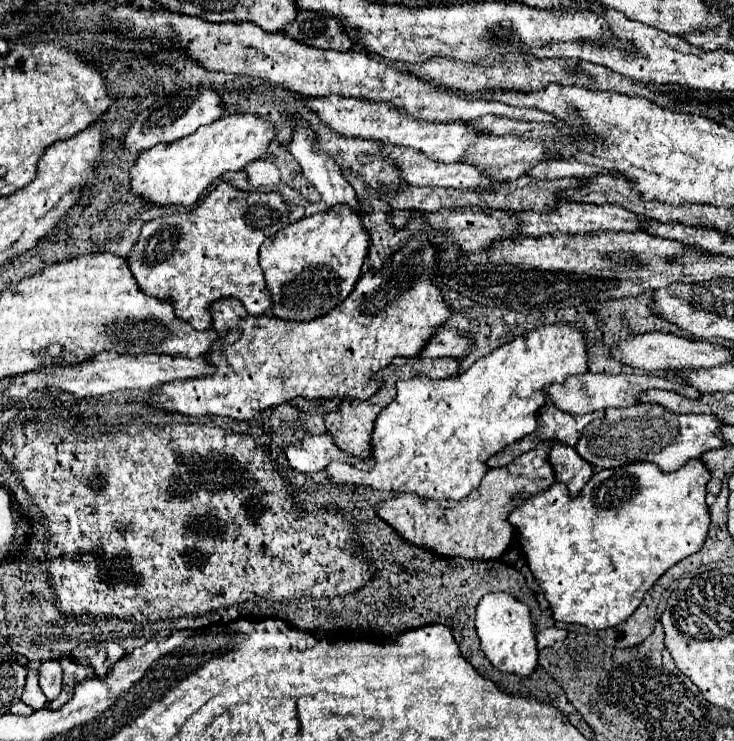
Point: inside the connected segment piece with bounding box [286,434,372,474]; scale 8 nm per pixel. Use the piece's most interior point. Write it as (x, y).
(312, 454)

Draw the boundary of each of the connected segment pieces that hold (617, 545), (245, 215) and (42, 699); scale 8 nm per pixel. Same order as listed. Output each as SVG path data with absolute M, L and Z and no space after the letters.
M694 458L690 462L686 462L682 468L678 468L676 472L672 474L664 474L658 470L656 464L650 464L650 462L636 462L636 464L630 464L630 466L622 466L622 468L614 468L614 470L600 470L596 472L590 482L582 488L580 496L576 498L570 498L568 494L568 488L566 484L552 484L546 492L540 492L532 498L526 500L524 506L516 508L512 514L510 514L510 524L512 528L516 530L516 536L518 536L518 542L522 546L522 552L526 556L526 562L528 562L528 568L532 570L536 582L540 584L540 588L544 590L544 596L550 604L550 610L552 610L552 618L556 622L566 622L566 624L582 624L590 630L604 630L604 628L610 628L610 626L616 626L616 624L622 624L642 602L644 594L654 586L654 582L668 570L672 568L676 562L696 554L702 546L704 546L704 540L708 536L708 526L710 526L710 512L708 512L708 506L704 502L704 486L708 484L710 480L710 472L704 468L704 464Z
M220 182L196 208L174 212L142 226L128 254L132 276L148 296L170 300L174 314L198 332L212 326L208 308L220 298L236 298L250 314L262 316L270 310L272 300L258 264L258 248L288 224L288 212L288 204L276 192L240 192Z
M34 668L28 670L28 678L26 678L26 684L24 684L24 692L22 692L22 702L32 706L34 710L44 708L46 702L48 702L44 692L38 686L38 672Z

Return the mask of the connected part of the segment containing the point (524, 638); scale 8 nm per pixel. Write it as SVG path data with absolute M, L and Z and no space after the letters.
M494 592L484 596L476 610L476 634L480 638L484 656L500 672L516 676L530 676L534 672L538 664L538 650L536 650L536 634L530 622L530 610L526 604L514 600L514 596L506 592Z

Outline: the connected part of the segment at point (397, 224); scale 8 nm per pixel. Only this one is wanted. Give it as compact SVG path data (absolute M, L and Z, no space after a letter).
M394 210L390 216L388 216L390 224L396 228L396 230L402 230L406 228L406 224L412 220L412 212L410 210Z

